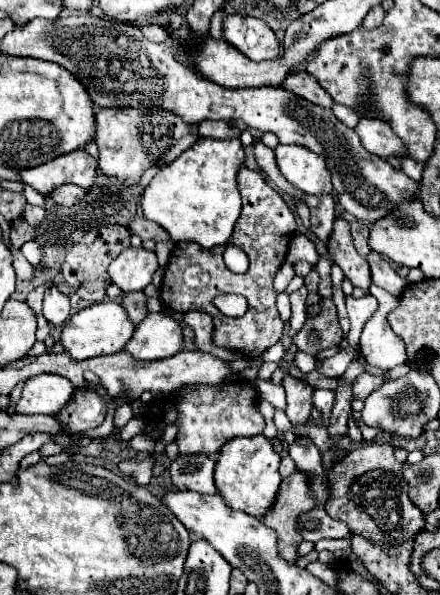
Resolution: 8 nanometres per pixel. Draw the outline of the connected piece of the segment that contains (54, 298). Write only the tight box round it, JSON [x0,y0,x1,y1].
[44,287,70,325]

